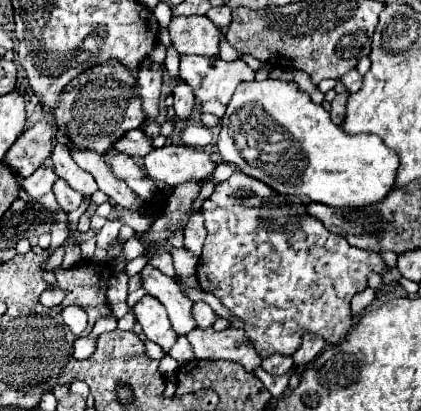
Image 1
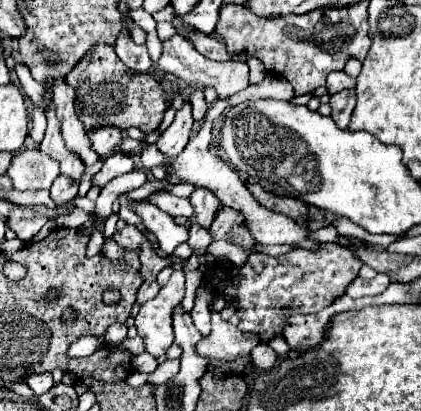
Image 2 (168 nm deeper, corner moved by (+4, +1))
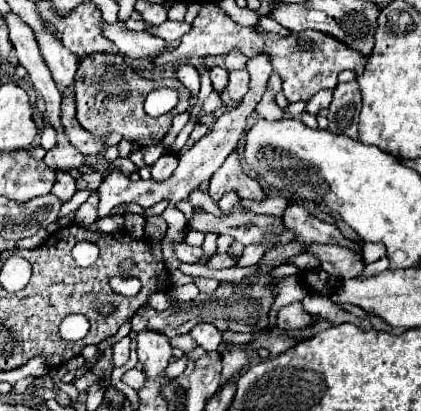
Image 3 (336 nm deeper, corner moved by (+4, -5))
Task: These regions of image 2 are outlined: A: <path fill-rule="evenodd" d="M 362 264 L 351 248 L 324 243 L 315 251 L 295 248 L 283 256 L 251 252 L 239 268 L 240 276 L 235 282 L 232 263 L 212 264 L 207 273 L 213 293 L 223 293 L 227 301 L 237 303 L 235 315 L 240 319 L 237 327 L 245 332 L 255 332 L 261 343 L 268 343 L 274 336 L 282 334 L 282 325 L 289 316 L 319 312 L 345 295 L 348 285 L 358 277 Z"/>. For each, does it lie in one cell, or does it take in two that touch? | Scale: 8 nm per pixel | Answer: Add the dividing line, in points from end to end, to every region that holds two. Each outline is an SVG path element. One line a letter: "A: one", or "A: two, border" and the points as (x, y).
A: one

